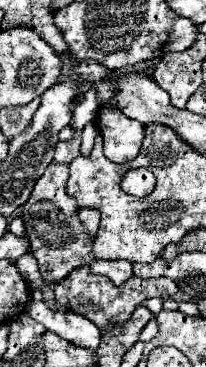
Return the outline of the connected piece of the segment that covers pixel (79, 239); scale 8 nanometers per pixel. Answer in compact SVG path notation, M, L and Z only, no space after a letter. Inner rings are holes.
M51 164L43 172L43 176L35 182L35 188L29 196L29 200L21 206L21 218L25 222L25 234L31 242L33 256L39 262L41 276L47 284L63 280L71 270L85 266L93 262L91 254L91 242L93 238L87 236L83 230L83 224L77 218L77 202L71 200L65 192L65 182L69 178L69 166L67 164Z

